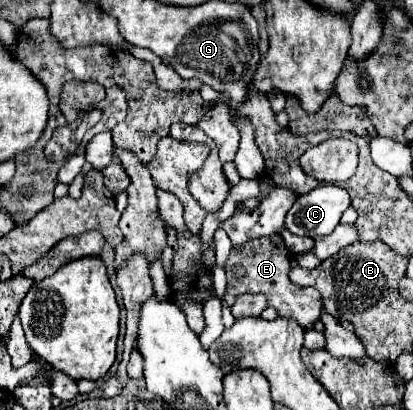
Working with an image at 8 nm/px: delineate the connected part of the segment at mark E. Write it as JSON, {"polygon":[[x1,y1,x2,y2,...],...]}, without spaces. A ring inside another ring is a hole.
{"polygon":[[261,237,257,241,249,241,243,247,233,247,225,273,227,273,227,291,225,301,231,305,237,295,243,293,261,293,267,299,267,307,273,307,279,317,297,321,303,329,311,329,315,321,323,315,323,301,317,289,313,287,299,287,289,281,287,273,291,269,293,253,285,249,281,237],[237,267,245,271,243,277,237,277]]}

